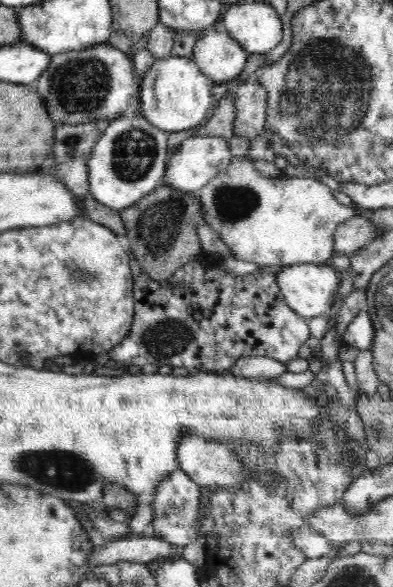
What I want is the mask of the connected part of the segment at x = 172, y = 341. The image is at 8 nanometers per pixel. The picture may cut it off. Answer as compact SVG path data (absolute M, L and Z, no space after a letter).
M188 262L178 268L168 280L152 280L147 272L140 272L134 282L135 311L128 336L109 352L115 367L170 366L222 373L229 371L236 360L243 357L268 356L284 364L298 359L300 348L310 338L309 321L296 314L287 305L274 273L254 271L244 278L232 278L230 274L204 274L200 262Z

